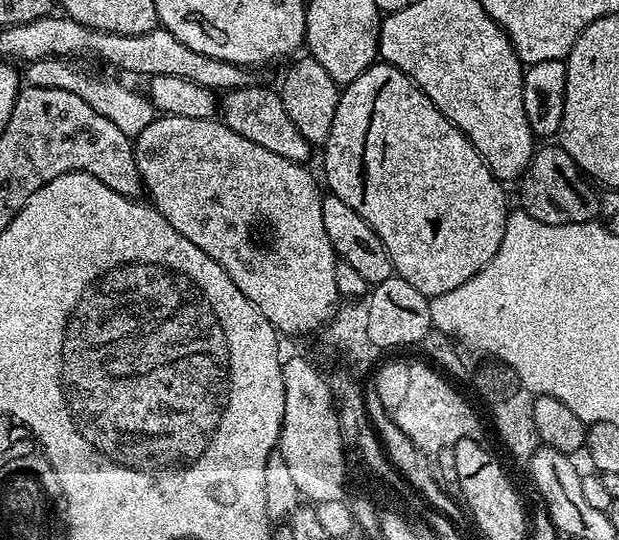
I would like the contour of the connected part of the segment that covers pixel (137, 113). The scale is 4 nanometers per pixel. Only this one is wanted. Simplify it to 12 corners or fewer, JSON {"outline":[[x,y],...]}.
{"outline":[[61,57],[24,68],[30,87],[83,97],[130,137],[159,112],[148,94]]}

